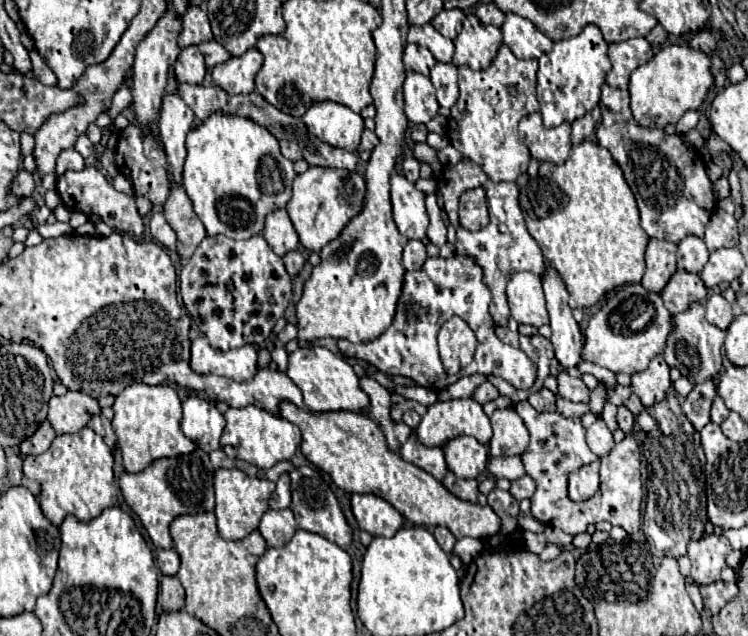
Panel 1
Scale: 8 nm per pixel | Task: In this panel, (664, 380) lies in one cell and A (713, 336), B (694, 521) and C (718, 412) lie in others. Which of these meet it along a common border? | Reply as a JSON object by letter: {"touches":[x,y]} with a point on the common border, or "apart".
{"A":{"touches":[666,361]},"B":{"touches":[660,401]},"C":"apart"}

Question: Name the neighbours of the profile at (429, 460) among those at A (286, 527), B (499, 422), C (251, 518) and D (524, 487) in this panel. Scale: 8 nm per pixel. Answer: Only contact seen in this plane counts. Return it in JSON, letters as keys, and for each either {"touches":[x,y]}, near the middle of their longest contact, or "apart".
{"A":"apart","B":"apart","C":"apart","D":"apart"}

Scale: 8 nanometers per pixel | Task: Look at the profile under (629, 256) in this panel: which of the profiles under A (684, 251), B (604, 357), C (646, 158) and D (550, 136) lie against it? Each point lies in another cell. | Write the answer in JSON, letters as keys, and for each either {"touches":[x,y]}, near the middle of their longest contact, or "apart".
{"A":"apart","B":{"touches":[617,288]},"C":{"touches":[627,184]},"D":{"touches":[563,162]}}

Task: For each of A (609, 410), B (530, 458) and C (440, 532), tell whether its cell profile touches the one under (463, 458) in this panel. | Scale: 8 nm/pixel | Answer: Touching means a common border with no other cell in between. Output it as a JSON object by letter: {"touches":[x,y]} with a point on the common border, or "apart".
{"A":"apart","B":"apart","C":"apart"}

